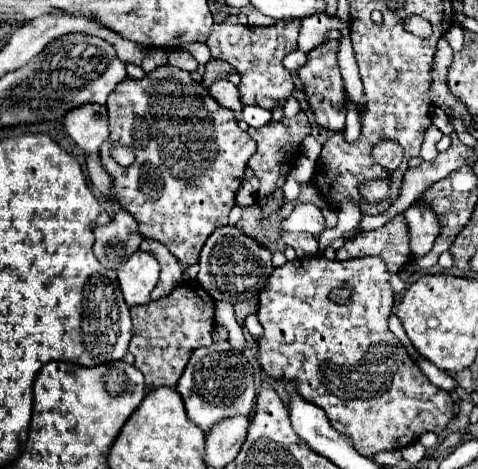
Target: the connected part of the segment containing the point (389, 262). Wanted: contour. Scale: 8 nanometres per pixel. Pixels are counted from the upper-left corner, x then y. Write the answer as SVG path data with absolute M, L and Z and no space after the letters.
M396 215L390 223L376 231L362 231L348 239L342 249L336 251L336 259L356 259L356 257L382 257L390 273L398 273L410 259L408 229L402 215Z

